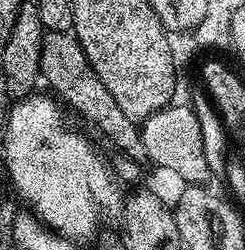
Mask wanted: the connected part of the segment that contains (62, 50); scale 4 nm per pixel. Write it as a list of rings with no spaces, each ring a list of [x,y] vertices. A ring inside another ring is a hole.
[[[46,31],[44,33],[40,52],[40,68],[42,81],[51,86],[50,91],[57,95],[68,109],[73,108],[83,119],[93,124],[131,161],[146,163],[149,160],[138,123],[119,108],[111,92],[104,87],[103,80],[91,68],[86,53],[83,52],[82,46],[72,31],[67,33]]]

